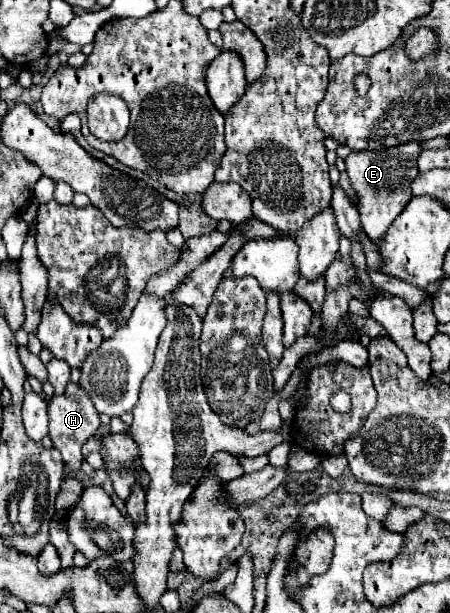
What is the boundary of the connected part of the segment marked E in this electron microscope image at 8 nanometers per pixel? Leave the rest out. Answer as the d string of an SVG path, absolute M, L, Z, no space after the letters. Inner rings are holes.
M404 143L384 151L358 151L346 157L348 177L360 197L362 229L372 241L378 241L388 231L388 225L402 213L406 203L412 199L410 183L416 177L416 159L420 151L422 147L418 143Z

